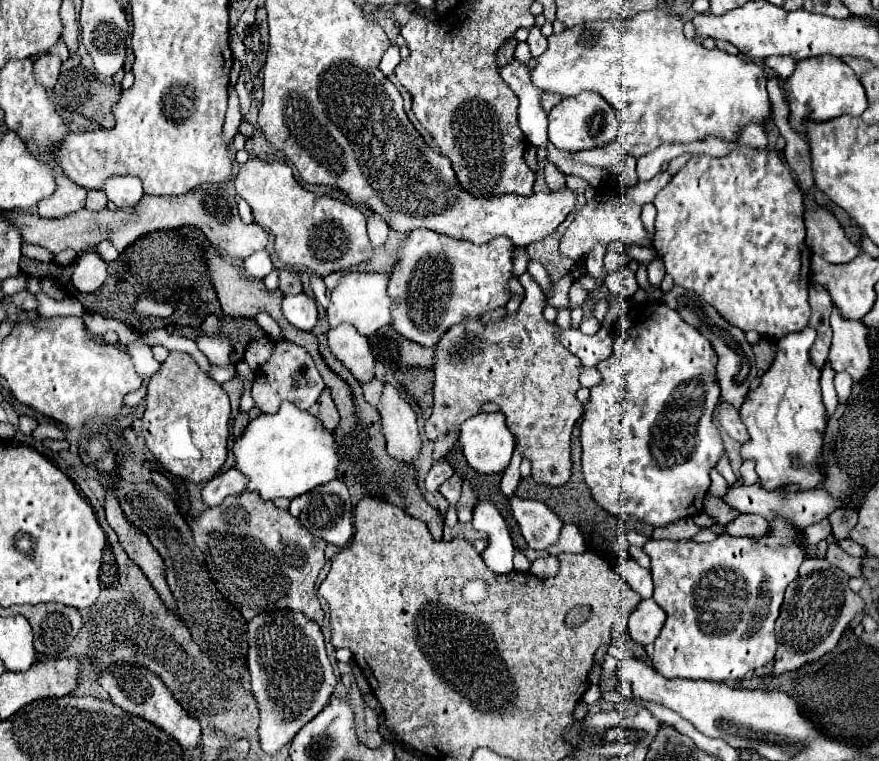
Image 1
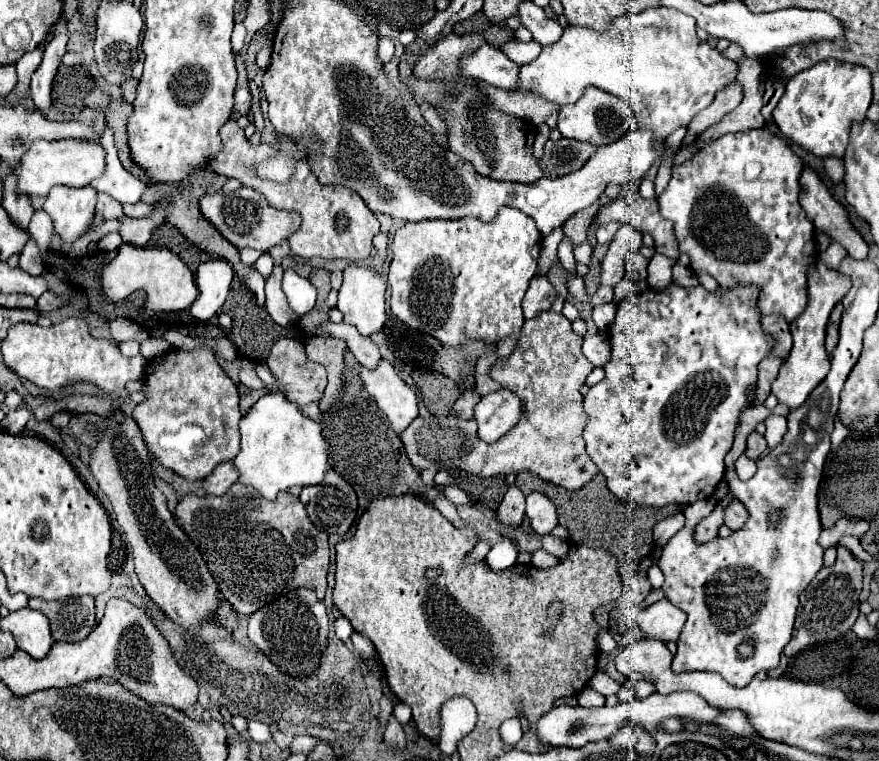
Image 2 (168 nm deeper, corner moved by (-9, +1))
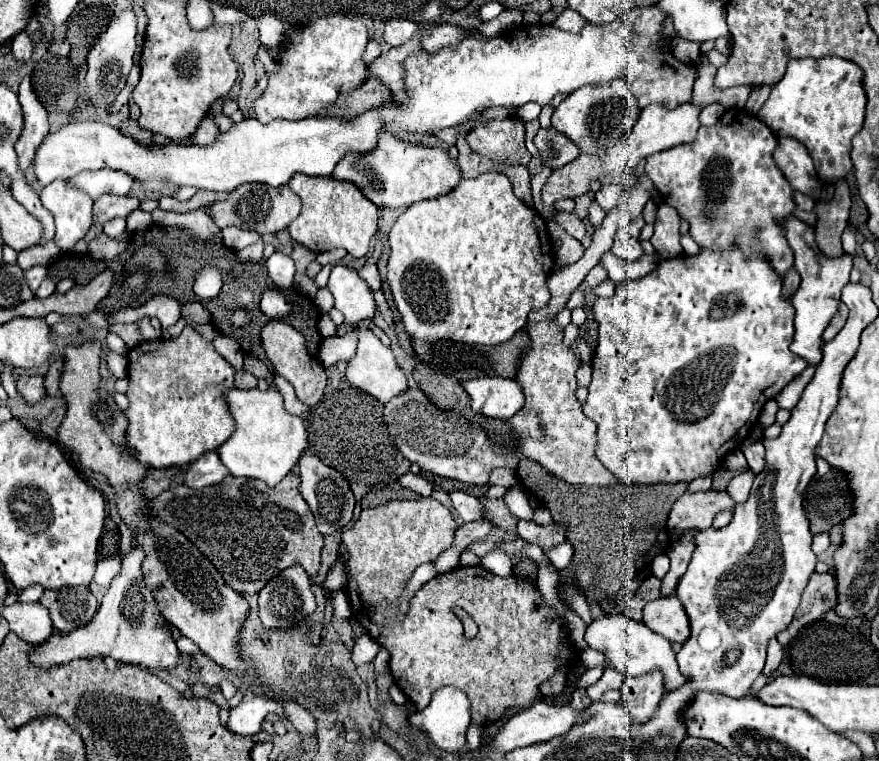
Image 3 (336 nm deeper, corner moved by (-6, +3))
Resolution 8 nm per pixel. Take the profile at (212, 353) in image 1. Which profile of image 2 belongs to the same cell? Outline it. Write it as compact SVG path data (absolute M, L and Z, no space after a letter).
M242 359L240 367L240 383L248 389L264 389L266 385L260 381L260 377L254 371L254 363L250 359Z

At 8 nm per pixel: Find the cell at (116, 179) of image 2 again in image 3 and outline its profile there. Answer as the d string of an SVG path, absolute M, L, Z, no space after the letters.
M99 169L99 171L85 171L77 177L67 181L69 185L85 191L91 199L97 199L105 193L111 195L127 195L133 181L127 173L113 171L113 169Z

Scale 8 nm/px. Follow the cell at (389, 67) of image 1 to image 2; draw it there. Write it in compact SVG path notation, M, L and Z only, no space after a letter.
M380 37L380 41L378 41L378 57L380 57L382 63L388 63L394 57L394 41L392 39Z

